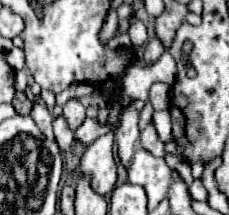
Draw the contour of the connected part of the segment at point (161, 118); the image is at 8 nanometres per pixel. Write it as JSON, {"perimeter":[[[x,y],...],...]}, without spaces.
{"perimeter":[[[167,110],[153,112],[153,126],[157,128],[157,134],[163,142],[171,142],[171,116]]]}

